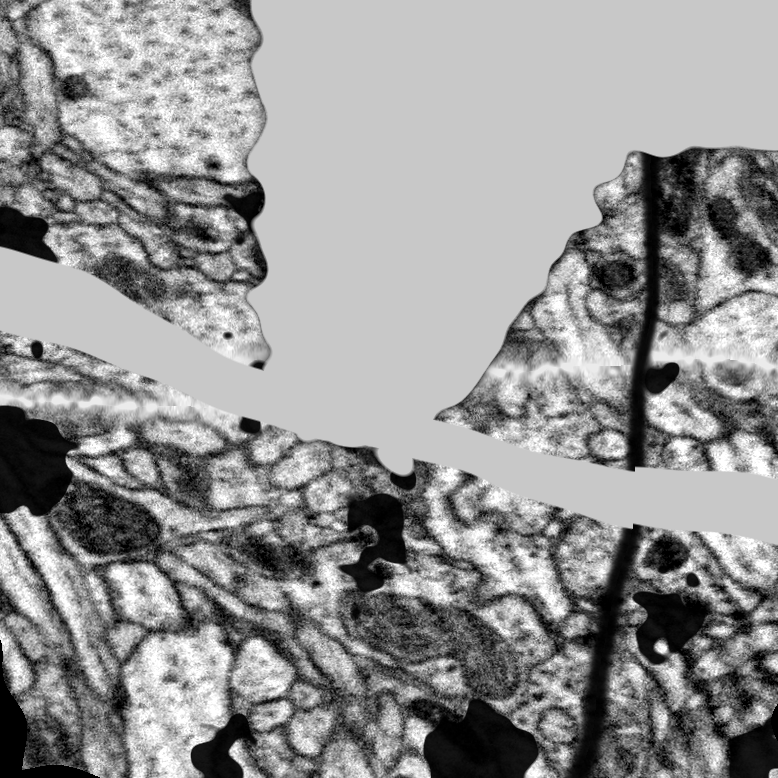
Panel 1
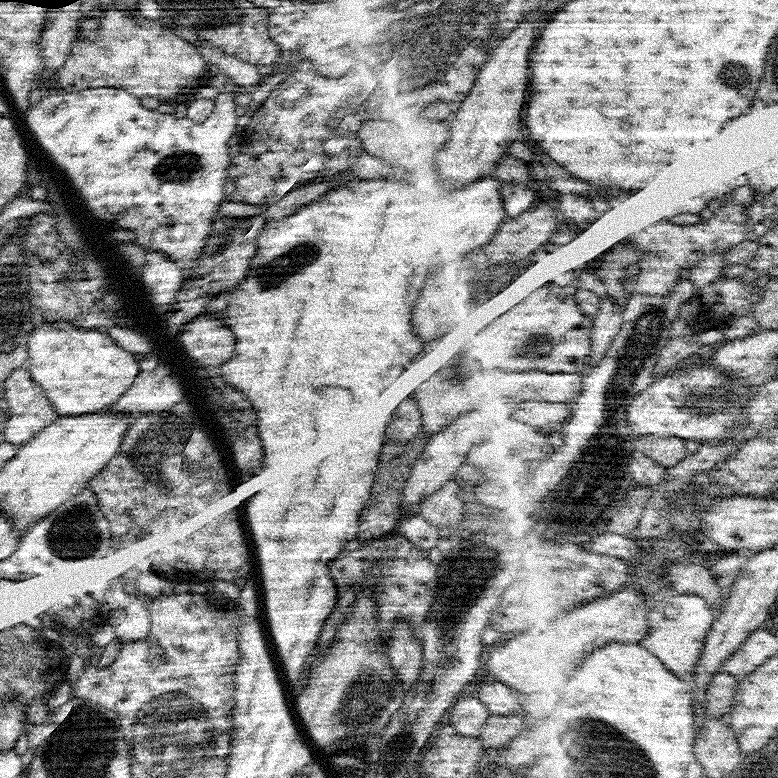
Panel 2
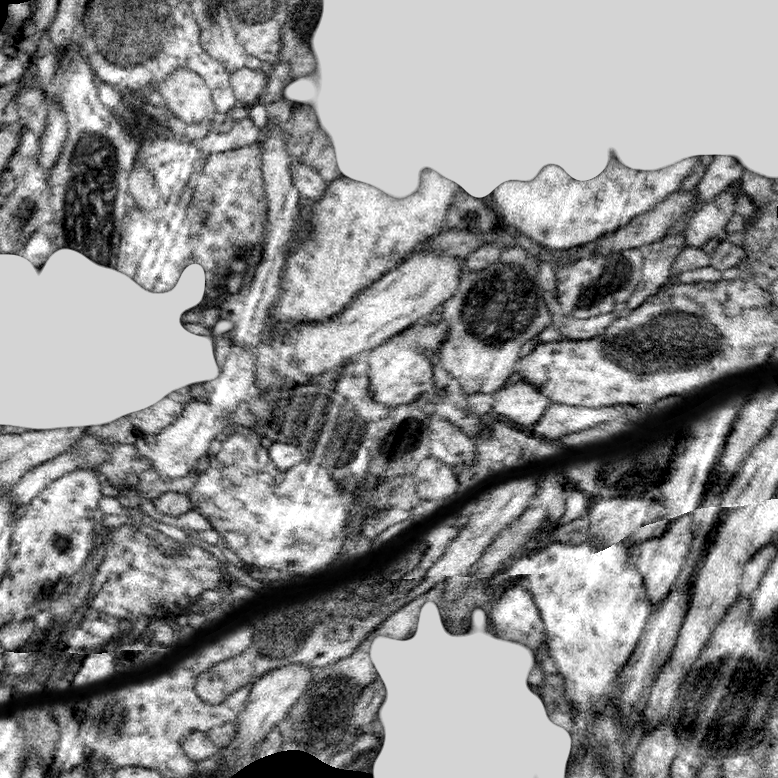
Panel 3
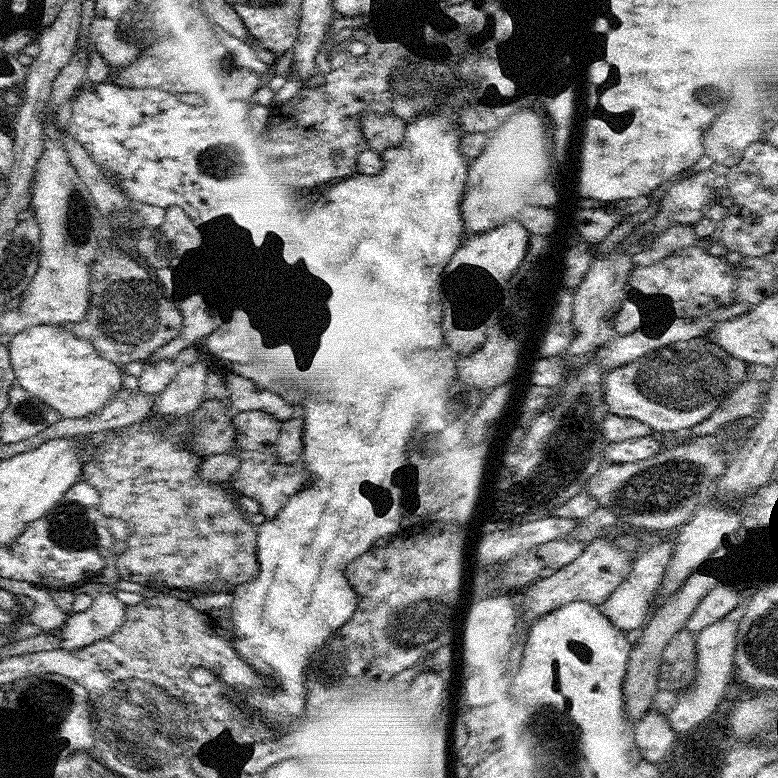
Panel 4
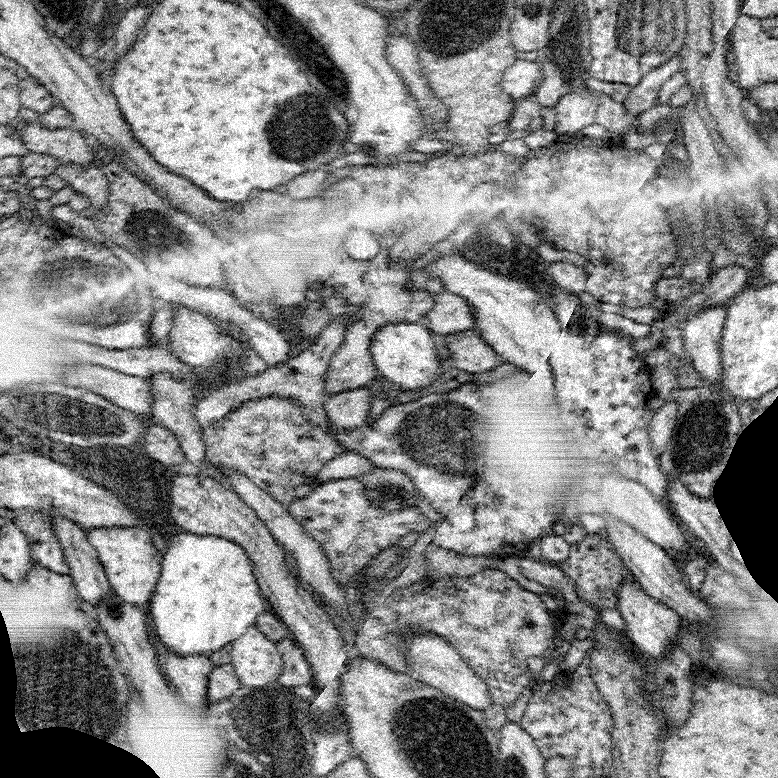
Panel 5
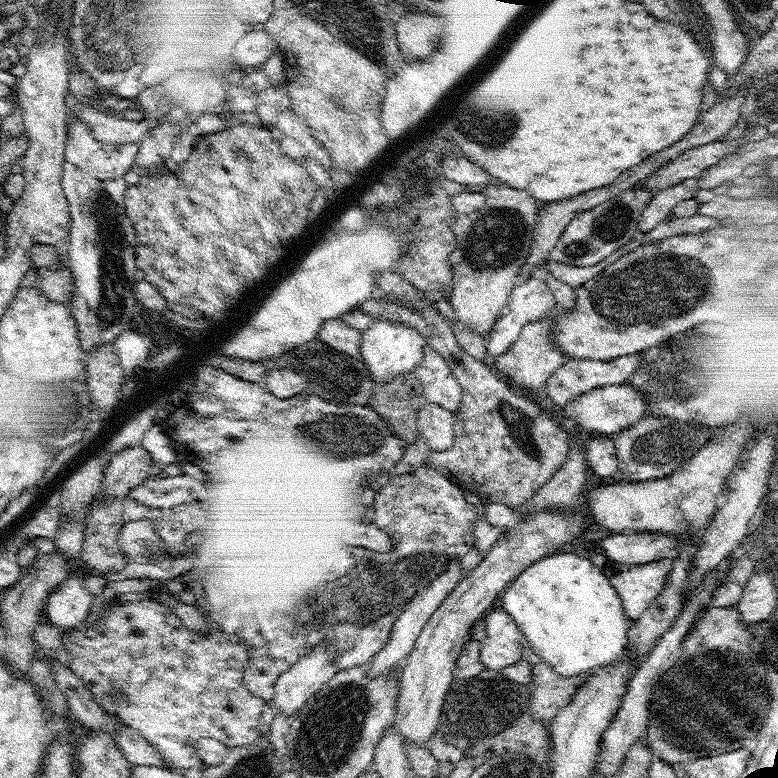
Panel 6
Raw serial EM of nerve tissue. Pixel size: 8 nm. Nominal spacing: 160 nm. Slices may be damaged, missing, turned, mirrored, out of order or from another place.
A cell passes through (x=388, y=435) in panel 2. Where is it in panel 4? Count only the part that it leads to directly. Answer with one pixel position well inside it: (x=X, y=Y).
(x=431, y=370)

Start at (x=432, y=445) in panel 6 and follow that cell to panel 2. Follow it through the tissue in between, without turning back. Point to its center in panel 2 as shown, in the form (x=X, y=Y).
(x=445, y=508)

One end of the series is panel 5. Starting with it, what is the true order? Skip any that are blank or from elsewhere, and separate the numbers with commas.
5, 6, 3, 1, 4, 2

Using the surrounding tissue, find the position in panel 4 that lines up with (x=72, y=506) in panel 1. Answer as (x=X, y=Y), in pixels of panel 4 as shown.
(x=684, y=483)

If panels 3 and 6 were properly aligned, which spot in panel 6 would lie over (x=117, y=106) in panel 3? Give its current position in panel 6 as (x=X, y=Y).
(x=108, y=110)

